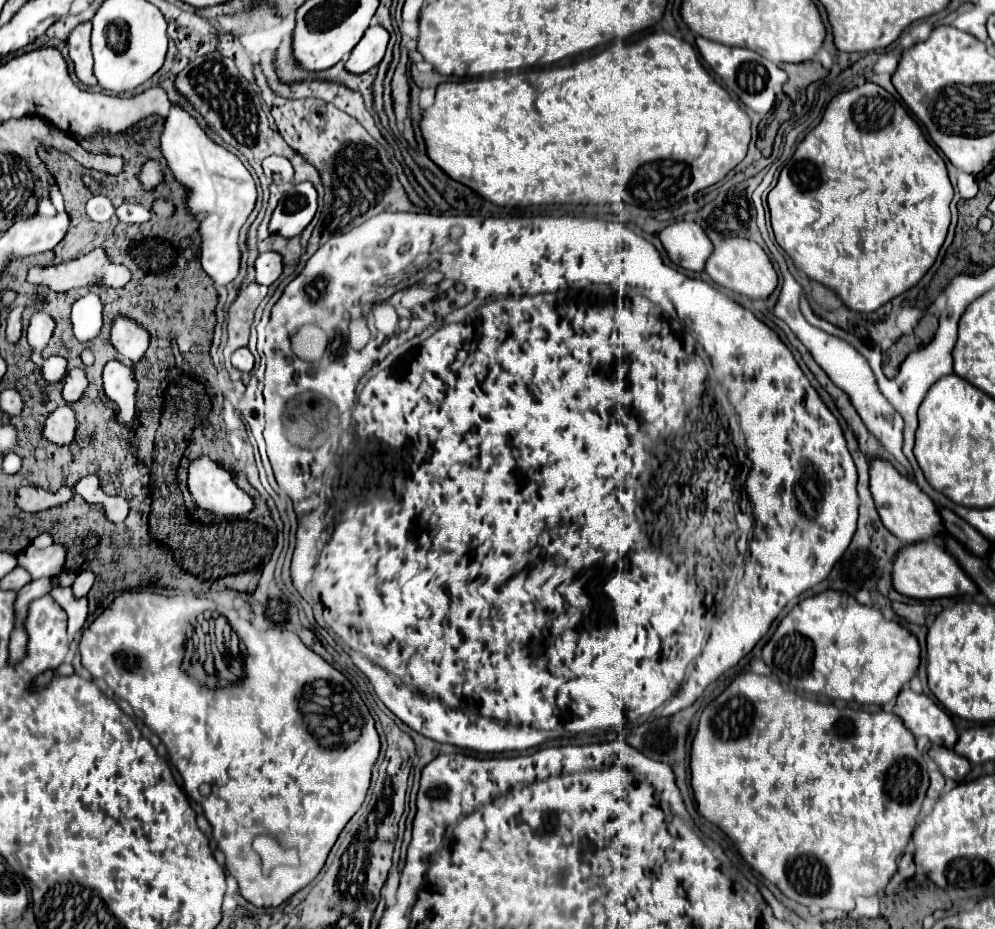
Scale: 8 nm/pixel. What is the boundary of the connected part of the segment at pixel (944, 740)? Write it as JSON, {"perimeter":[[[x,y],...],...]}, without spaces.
{"perimeter":[[[908,687],[900,691],[894,713],[916,737],[928,737],[936,747],[954,747],[958,741],[958,733],[950,715],[930,697],[918,695]]]}

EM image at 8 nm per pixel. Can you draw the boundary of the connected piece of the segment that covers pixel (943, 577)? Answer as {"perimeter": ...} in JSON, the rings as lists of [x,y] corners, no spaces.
{"perimeter":[[[928,539],[912,545],[904,545],[896,557],[892,559],[892,587],[914,599],[938,599],[938,597],[952,597],[958,593],[976,593],[976,585],[968,575],[964,575],[962,567],[958,565],[952,555],[948,555],[946,547],[938,543],[938,539]]]}

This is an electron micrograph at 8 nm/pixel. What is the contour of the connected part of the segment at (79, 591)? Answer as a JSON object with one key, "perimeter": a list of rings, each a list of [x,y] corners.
{"perimeter":[[[82,571],[82,573],[76,577],[74,585],[72,585],[72,589],[74,589],[74,595],[76,595],[76,597],[82,597],[82,595],[86,595],[86,593],[90,591],[90,587],[94,585],[94,579],[96,579],[96,575],[94,575],[92,571]]]}

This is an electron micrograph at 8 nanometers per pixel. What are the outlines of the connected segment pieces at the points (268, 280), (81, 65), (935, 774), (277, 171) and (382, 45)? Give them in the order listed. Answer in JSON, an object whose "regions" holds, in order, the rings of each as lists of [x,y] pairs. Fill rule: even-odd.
{"regions":[[[[276,251],[262,253],[256,261],[256,281],[260,285],[272,285],[282,273],[282,255]]],[[[90,21],[80,23],[72,29],[72,33],[68,35],[68,49],[70,49],[70,59],[76,65],[76,75],[84,85],[94,87],[98,81],[92,73],[92,51],[90,51],[90,31],[92,25]]],[[[932,771],[930,773],[930,789],[928,789],[928,797],[932,797],[932,799],[938,799],[938,795],[942,793],[942,789],[944,789],[944,775],[940,773],[940,771]]],[[[270,155],[262,161],[262,167],[264,167],[264,173],[270,181],[272,179],[288,179],[290,181],[294,177],[294,169],[286,157]]],[[[372,23],[360,43],[352,49],[350,59],[346,61],[346,69],[350,73],[366,73],[368,69],[376,67],[384,57],[388,41],[390,33],[380,23]]]]}

